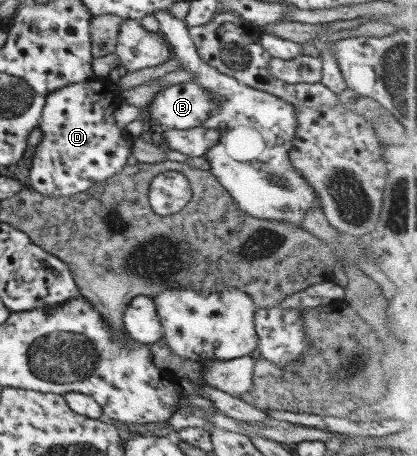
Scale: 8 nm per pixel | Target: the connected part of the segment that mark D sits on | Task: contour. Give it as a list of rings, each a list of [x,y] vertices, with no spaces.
[[[93,75],[86,82],[76,82],[52,91],[46,97],[39,128],[44,137],[38,145],[30,168],[30,188],[46,197],[70,197],[88,191],[92,186],[115,177],[127,164],[135,140],[125,129],[120,129],[114,111],[123,103],[123,95],[116,83],[107,77]]]

